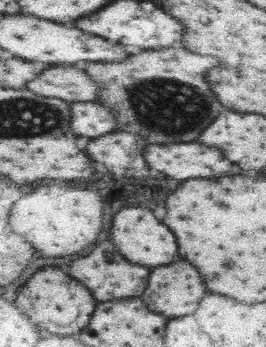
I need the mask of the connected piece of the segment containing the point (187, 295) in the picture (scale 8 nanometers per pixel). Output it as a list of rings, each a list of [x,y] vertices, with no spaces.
[[[180,261],[152,269],[142,299],[144,303],[148,303],[148,309],[160,315],[182,317],[196,311],[196,301],[200,301],[202,295],[204,283],[196,267]]]

